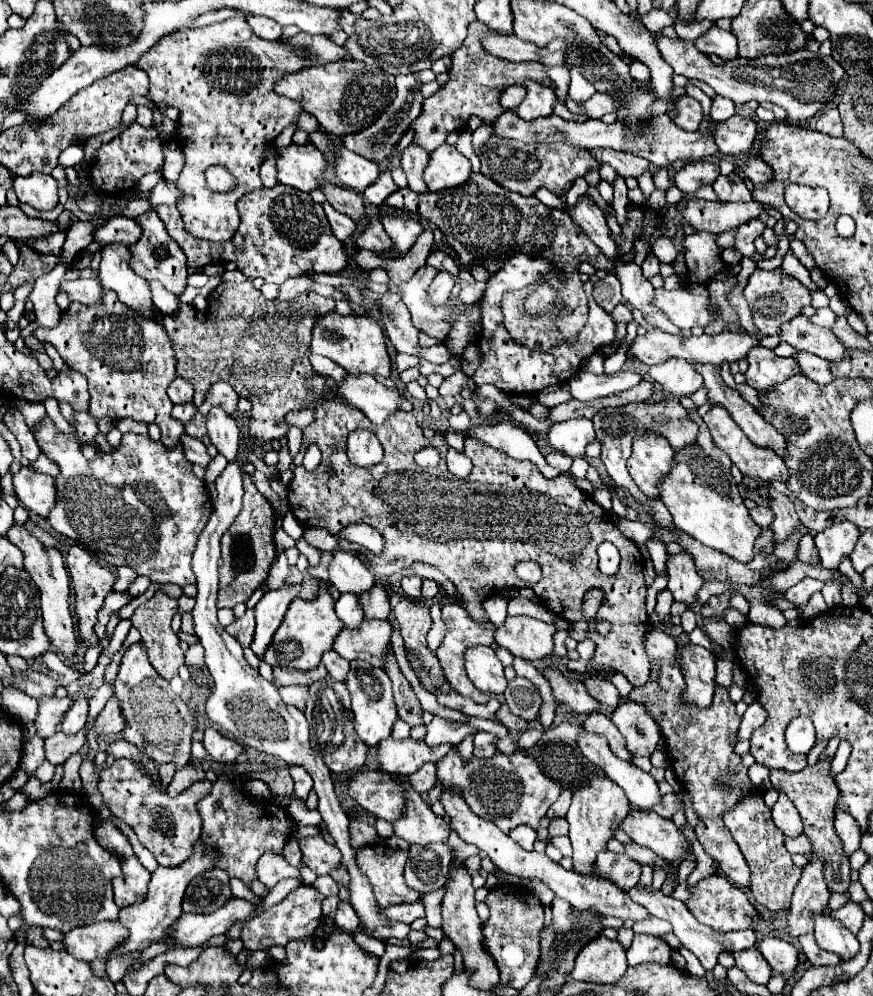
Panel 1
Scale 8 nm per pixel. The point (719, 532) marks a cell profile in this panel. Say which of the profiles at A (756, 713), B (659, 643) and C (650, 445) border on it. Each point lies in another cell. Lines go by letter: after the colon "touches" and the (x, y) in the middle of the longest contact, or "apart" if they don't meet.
A: apart
B: apart
C: touches (667, 474)

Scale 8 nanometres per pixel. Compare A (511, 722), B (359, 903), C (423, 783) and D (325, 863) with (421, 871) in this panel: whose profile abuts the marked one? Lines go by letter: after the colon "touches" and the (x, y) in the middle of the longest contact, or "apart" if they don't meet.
A: apart
B: apart
C: apart
D: apart

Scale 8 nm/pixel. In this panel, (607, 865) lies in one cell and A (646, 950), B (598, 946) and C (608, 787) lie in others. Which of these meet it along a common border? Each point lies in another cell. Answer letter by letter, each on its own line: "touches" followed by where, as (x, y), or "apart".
A: apart
B: apart
C: touches (595, 859)

